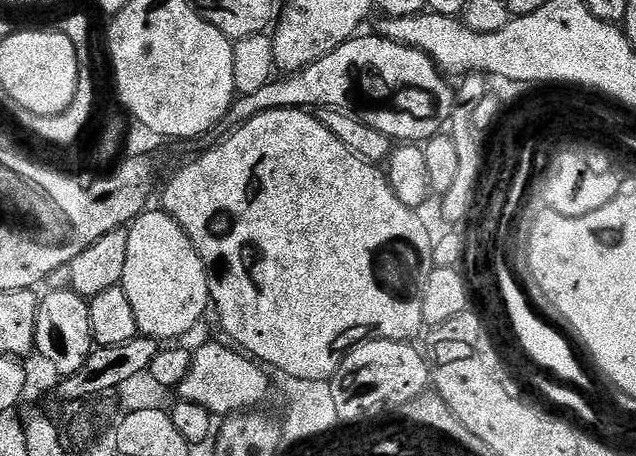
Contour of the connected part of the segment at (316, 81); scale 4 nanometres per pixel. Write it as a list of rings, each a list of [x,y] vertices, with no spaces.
[[[377,32],[365,34],[350,38],[302,70],[275,77],[264,88],[235,97],[230,105],[229,125],[242,126],[269,110],[325,108],[354,114],[398,144],[429,142],[450,121],[455,87],[446,83],[447,75],[424,52],[396,44]]]

